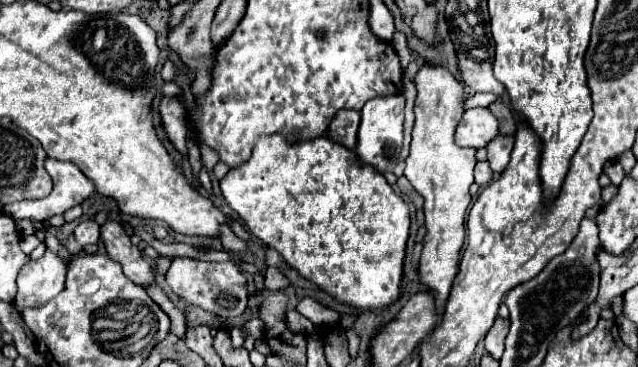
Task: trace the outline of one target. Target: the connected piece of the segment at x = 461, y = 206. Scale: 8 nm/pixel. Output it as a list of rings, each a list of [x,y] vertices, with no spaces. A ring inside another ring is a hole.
[[[424,64],[416,74],[416,90],[416,122],[404,176],[424,198],[426,236],[420,258],[420,276],[422,284],[426,284],[434,292],[438,314],[442,314],[452,280],[458,274],[458,254],[466,236],[464,216],[470,204],[468,188],[474,182],[472,172],[476,166],[476,150],[460,148],[454,144],[454,130],[462,118],[462,102],[466,98],[462,84],[446,68]]]

